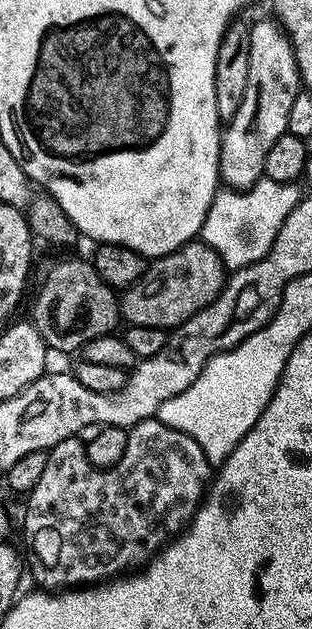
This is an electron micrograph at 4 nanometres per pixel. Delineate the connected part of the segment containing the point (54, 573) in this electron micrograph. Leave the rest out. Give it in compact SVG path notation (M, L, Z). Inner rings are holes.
M154 417L128 430L126 445L129 453L112 469L94 469L87 458L87 446L79 437L65 439L47 453L41 480L26 494L27 514L23 517L23 541L27 544L25 561L40 590L70 591L76 587L91 587L146 566L168 541L183 532L203 504L213 480L213 466L205 459L205 451L201 451L189 435Z

